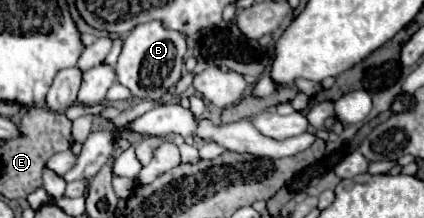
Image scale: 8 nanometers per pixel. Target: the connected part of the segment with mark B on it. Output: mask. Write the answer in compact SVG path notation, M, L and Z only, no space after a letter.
M148 22L136 26L122 44L122 52L116 62L116 78L140 100L162 100L172 86L180 80L186 54L186 38L174 30L166 30L160 22Z

